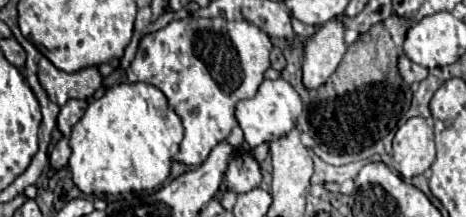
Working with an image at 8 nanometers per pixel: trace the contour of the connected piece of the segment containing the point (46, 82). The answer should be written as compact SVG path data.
M41 58L39 82L47 90L49 100L63 106L69 98L91 98L101 88L101 74L97 68L83 68L69 74L55 68L47 58Z

